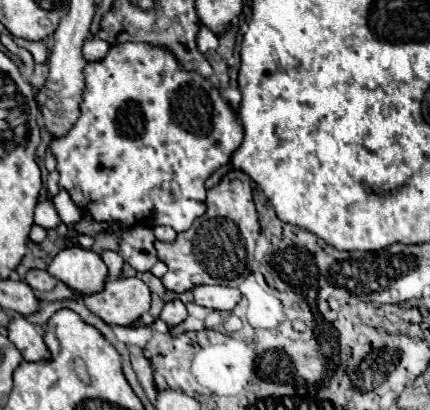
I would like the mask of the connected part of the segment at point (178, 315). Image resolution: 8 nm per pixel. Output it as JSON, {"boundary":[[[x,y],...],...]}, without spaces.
{"boundary":[[[169,301],[169,303],[165,303],[165,307],[161,311],[161,321],[169,329],[175,327],[175,325],[179,325],[179,323],[183,323],[185,319],[187,319],[187,309],[185,309],[185,305],[181,301]]]}

